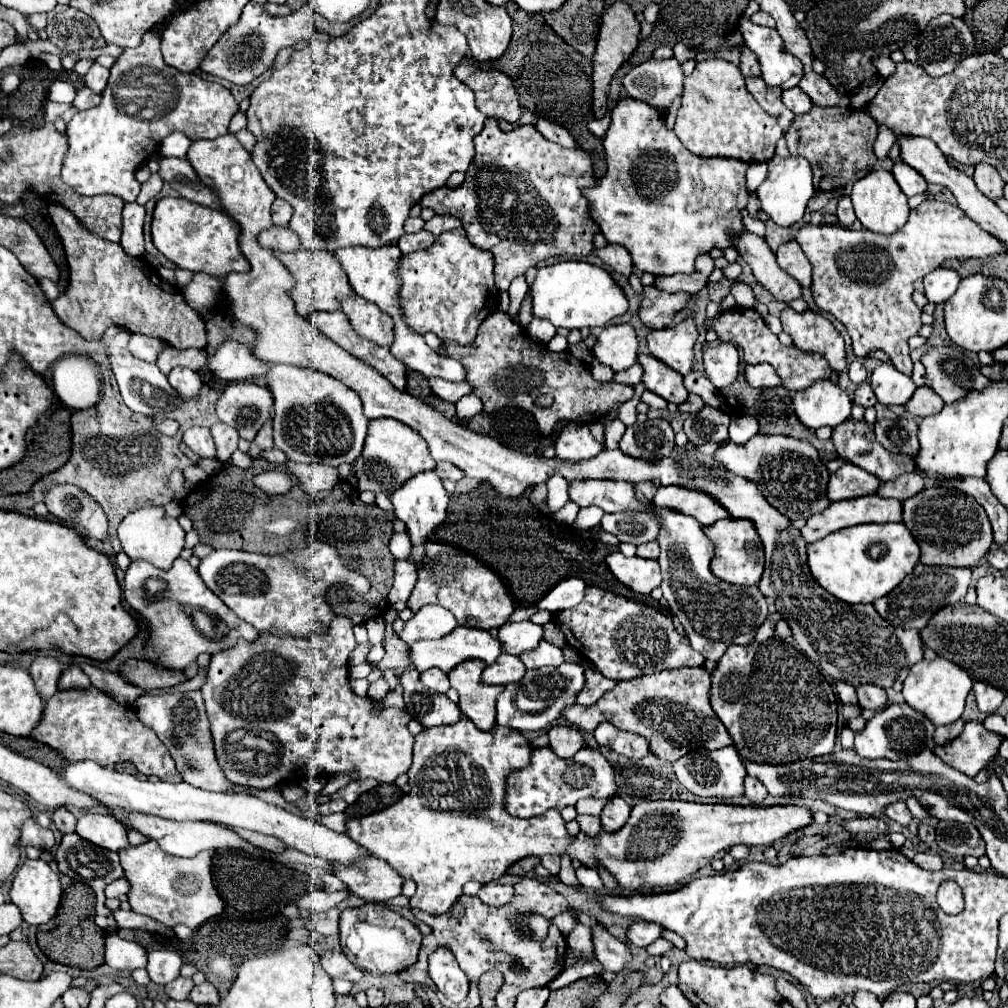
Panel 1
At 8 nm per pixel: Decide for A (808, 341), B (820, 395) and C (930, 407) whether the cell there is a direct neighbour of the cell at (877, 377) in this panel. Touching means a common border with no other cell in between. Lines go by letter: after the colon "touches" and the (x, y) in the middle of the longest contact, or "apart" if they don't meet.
A: apart
B: apart
C: touches (911, 396)

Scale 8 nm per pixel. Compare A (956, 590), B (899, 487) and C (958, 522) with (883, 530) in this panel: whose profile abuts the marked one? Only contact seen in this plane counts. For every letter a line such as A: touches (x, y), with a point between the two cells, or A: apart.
A: touches (896, 585)
B: apart
C: touches (913, 539)

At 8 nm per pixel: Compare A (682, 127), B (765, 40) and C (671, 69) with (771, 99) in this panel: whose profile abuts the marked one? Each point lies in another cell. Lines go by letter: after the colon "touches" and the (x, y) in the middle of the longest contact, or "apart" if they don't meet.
A: touches (761, 106)
B: touches (768, 85)
C: apart

